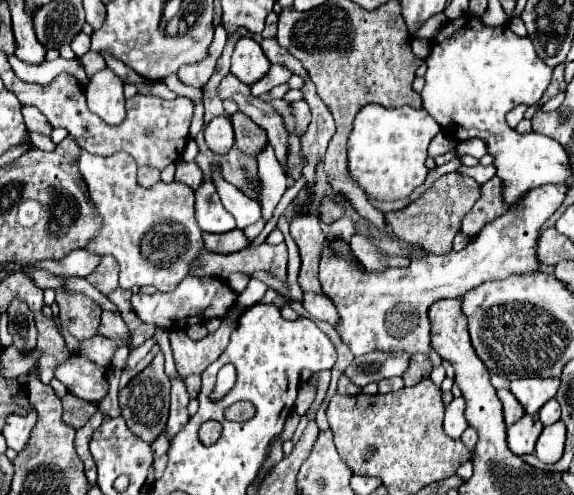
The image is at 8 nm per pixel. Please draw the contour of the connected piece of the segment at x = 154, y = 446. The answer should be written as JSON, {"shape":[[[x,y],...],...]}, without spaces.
{"shape":[[[163,431],[163,433],[159,433],[157,435],[157,441],[155,443],[151,443],[151,453],[153,453],[153,459],[155,457],[161,457],[161,455],[165,455],[167,453],[167,449],[169,449],[169,441],[167,441],[169,437],[167,437],[167,431]]]}

